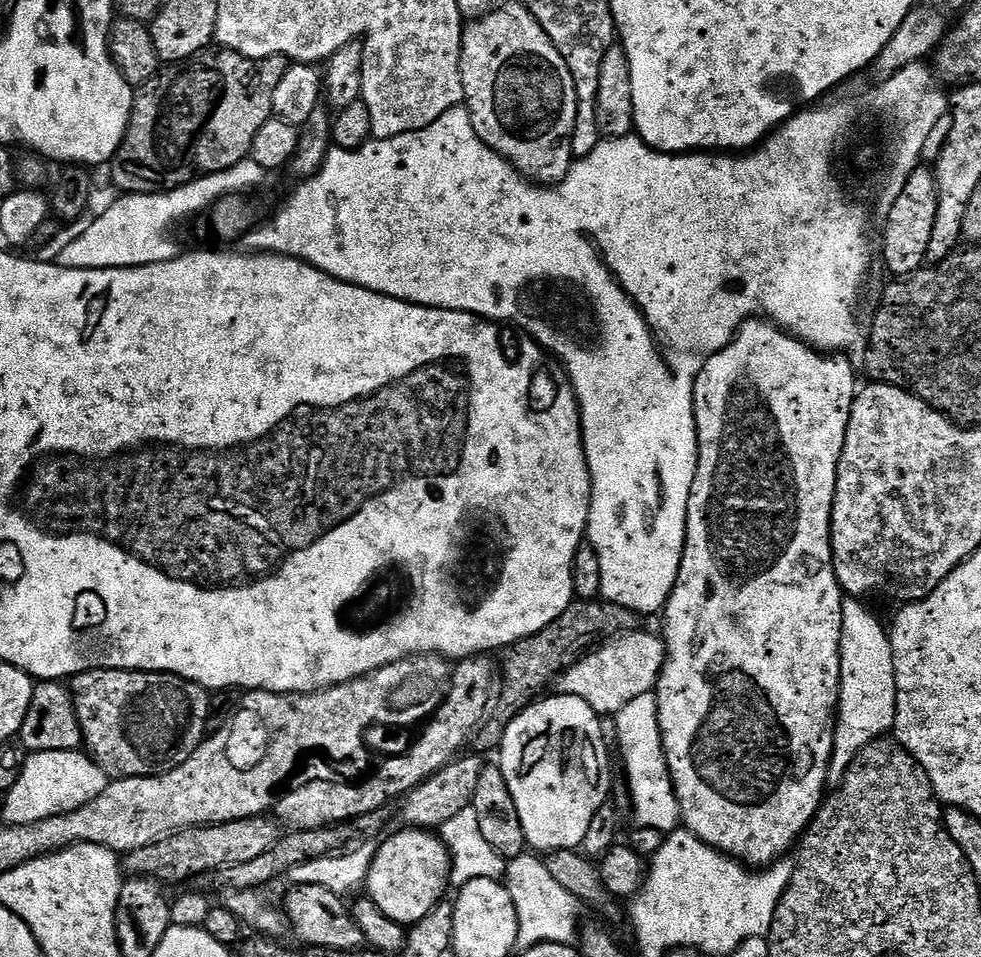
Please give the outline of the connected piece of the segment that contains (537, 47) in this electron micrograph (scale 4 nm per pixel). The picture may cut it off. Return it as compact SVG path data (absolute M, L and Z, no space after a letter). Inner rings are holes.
M501 3L495 10L479 17L475 22L463 29L462 47L460 49L460 73L462 74L462 86L464 87L464 104L467 115L472 121L472 129L478 134L478 138L486 146L490 146L500 157L507 160L521 176L540 186L555 186L563 180L570 167L570 152L567 147L560 148L560 143L567 141L573 128L576 126L576 101L568 98L564 100L564 84L566 88L566 72L562 67L562 61L558 50L550 42L550 38L542 30L542 26L529 14L523 3Z

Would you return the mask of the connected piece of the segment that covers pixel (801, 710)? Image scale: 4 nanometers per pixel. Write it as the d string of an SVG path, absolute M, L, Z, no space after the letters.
M753 318L744 321L727 346L715 352L704 363L704 369L697 374L692 391L698 462L688 499L680 573L668 603L662 609L662 639L666 659L664 669L660 671L660 681L654 689L654 703L660 723L660 741L664 743L664 760L668 764L672 789L676 791L676 801L680 804L683 827L709 848L748 866L768 866L779 861L787 853L784 851L801 839L802 833L816 819L816 813L826 796L824 783L830 780L832 742L840 702L842 615L842 589L832 568L832 503L836 493L836 467L848 425L848 411L852 408L854 393L858 388L858 383L852 377L851 366L844 360L836 359L840 358L821 354L767 319Z

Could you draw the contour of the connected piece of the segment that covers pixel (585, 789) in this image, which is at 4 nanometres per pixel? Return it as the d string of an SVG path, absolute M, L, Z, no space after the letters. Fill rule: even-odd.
M555 695L549 700L537 699L518 713L506 726L498 749L498 767L524 828L524 839L540 854L580 848L586 830L590 830L590 822L594 822L594 814L605 807L604 787L608 784L604 764L600 761L600 747L604 744L600 733L601 717L589 704L582 702L582 698Z

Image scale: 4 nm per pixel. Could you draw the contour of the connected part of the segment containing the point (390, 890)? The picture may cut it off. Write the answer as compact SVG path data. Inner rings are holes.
M428 830L396 832L375 851L366 881L367 899L373 900L394 922L405 926L416 924L428 911L441 903L444 887L450 884L448 848L439 835Z

